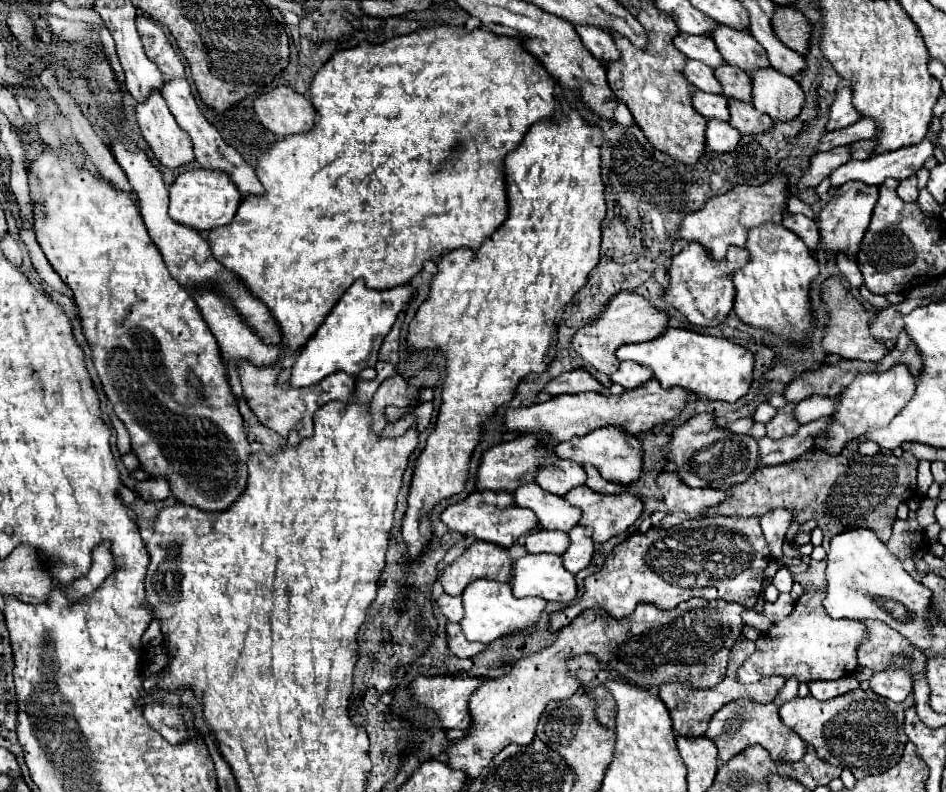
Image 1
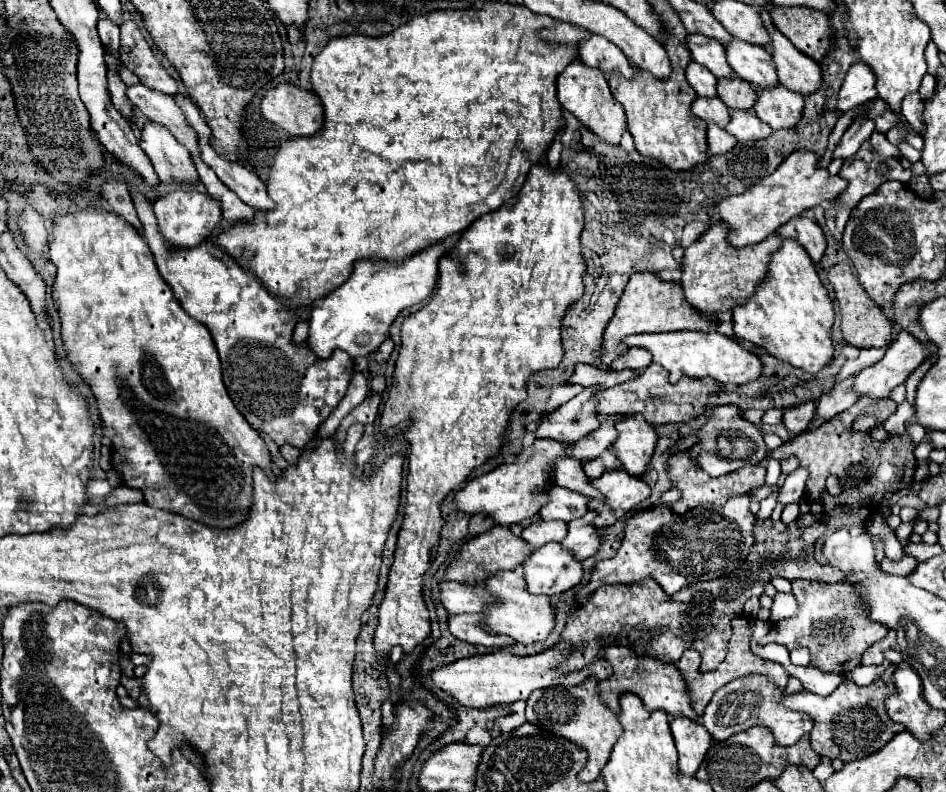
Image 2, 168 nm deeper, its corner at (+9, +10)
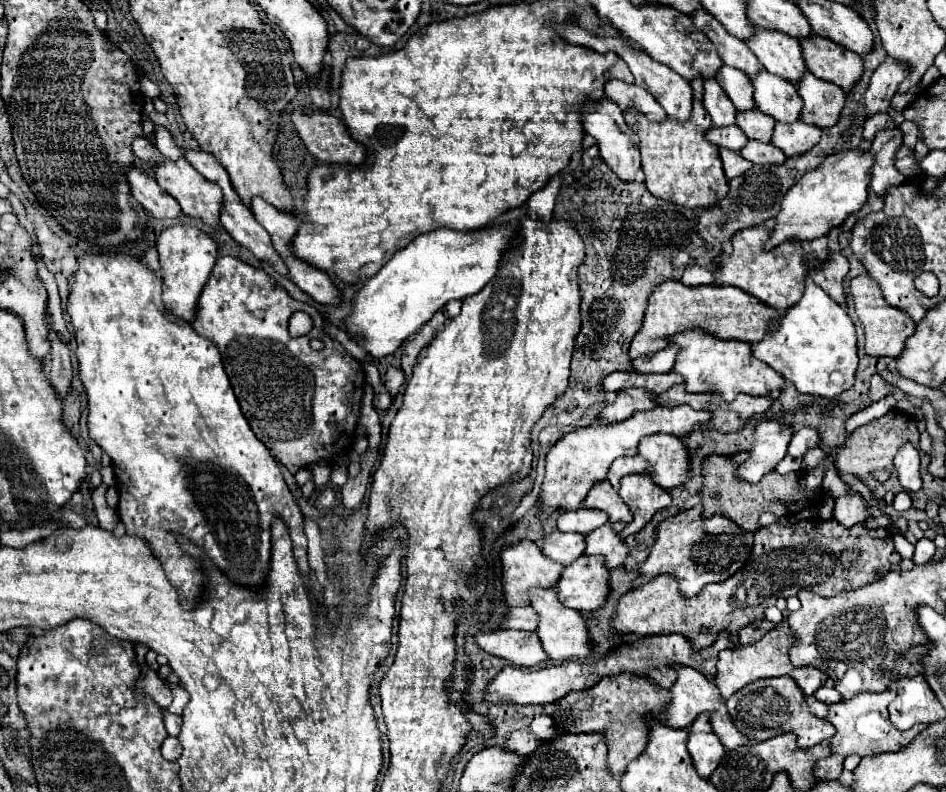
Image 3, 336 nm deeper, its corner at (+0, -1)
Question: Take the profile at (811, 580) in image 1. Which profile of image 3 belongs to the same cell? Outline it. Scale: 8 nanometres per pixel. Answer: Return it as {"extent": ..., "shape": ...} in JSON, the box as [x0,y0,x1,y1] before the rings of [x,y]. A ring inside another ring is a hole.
{"extent":[611,520,901,652],"shape":[[[803,520],[789,526],[783,524],[771,524],[767,528],[759,528],[755,532],[755,548],[753,554],[749,556],[747,564],[729,580],[721,582],[721,584],[709,584],[707,588],[703,588],[703,592],[699,592],[699,596],[693,598],[683,598],[679,594],[679,586],[671,576],[659,576],[653,578],[649,582],[643,582],[641,586],[629,590],[625,596],[621,596],[619,604],[615,606],[615,618],[611,618],[611,628],[619,634],[639,634],[639,636],[647,636],[647,634],[681,634],[685,636],[693,650],[699,652],[707,646],[713,644],[717,632],[731,632],[731,642],[733,648],[737,648],[735,644],[735,632],[739,632],[741,628],[745,628],[747,624],[751,624],[751,620],[763,620],[763,612],[767,606],[775,604],[777,598],[789,598],[795,596],[799,590],[809,590],[815,592],[819,596],[835,596],[843,590],[855,590],[861,588],[865,584],[877,582],[879,578],[883,578],[885,574],[891,572],[893,564],[899,564],[901,556],[893,546],[893,536],[885,530],[885,528],[877,528],[877,530],[865,530],[863,524],[855,524],[851,530],[843,528],[837,524],[837,520]],[[849,548],[859,548],[861,550],[861,560],[857,562],[857,566],[851,566],[849,570],[841,568],[841,562],[837,560],[839,552],[849,550]],[[701,626],[707,628],[707,632],[701,632]]]}

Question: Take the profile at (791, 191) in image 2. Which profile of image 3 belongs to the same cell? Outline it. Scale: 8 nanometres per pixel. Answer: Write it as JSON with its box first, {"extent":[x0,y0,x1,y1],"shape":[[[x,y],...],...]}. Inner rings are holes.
{"extent":[765,148,871,250],"shape":[[[855,148],[827,156],[819,168],[805,172],[783,196],[781,210],[775,216],[775,226],[765,242],[765,250],[771,250],[787,240],[815,240],[825,236],[831,228],[841,226],[849,214],[861,210],[865,204],[871,166],[871,154]]]}

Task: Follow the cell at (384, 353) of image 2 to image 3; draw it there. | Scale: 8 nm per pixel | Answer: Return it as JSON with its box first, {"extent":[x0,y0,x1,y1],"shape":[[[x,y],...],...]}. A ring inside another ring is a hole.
{"extent":[383,366,403,394],"shape":[[[389,366],[387,372],[385,372],[385,380],[383,380],[385,388],[391,392],[391,394],[397,394],[401,384],[403,384],[403,370],[401,368],[395,368],[395,366]]]}

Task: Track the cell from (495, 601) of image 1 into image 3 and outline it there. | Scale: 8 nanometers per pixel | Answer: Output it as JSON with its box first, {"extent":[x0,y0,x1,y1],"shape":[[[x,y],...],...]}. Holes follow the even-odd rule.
{"extent":[529,588,591,660],"shape":[[[531,588],[529,600],[531,600],[531,608],[539,616],[539,626],[537,626],[535,632],[541,640],[543,650],[547,652],[549,660],[571,660],[571,658],[577,660],[577,658],[585,658],[589,654],[591,640],[589,640],[589,634],[587,634],[585,620],[581,618],[581,614],[577,610],[565,608],[557,600],[557,594],[551,588]]]}

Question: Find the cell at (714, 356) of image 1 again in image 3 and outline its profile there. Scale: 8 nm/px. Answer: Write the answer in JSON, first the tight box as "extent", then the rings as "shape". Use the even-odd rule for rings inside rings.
{"extent":[667,330,785,402],"shape":[[[701,330],[681,332],[667,340],[669,344],[679,346],[679,354],[673,366],[673,372],[685,378],[687,392],[719,392],[723,400],[731,402],[737,394],[749,396],[767,396],[775,390],[785,388],[785,380],[767,364],[759,362],[751,354],[751,346],[739,340],[717,340]]]}

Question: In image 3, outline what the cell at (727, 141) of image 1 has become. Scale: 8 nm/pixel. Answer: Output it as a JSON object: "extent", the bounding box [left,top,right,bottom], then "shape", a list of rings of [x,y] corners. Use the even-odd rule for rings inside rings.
{"extent":[719,148,751,178],"shape":[[[719,148],[721,160],[723,160],[723,170],[727,178],[735,178],[741,176],[745,170],[751,168],[749,160],[743,160],[743,156],[739,156],[739,152],[731,152],[729,148]]]}

